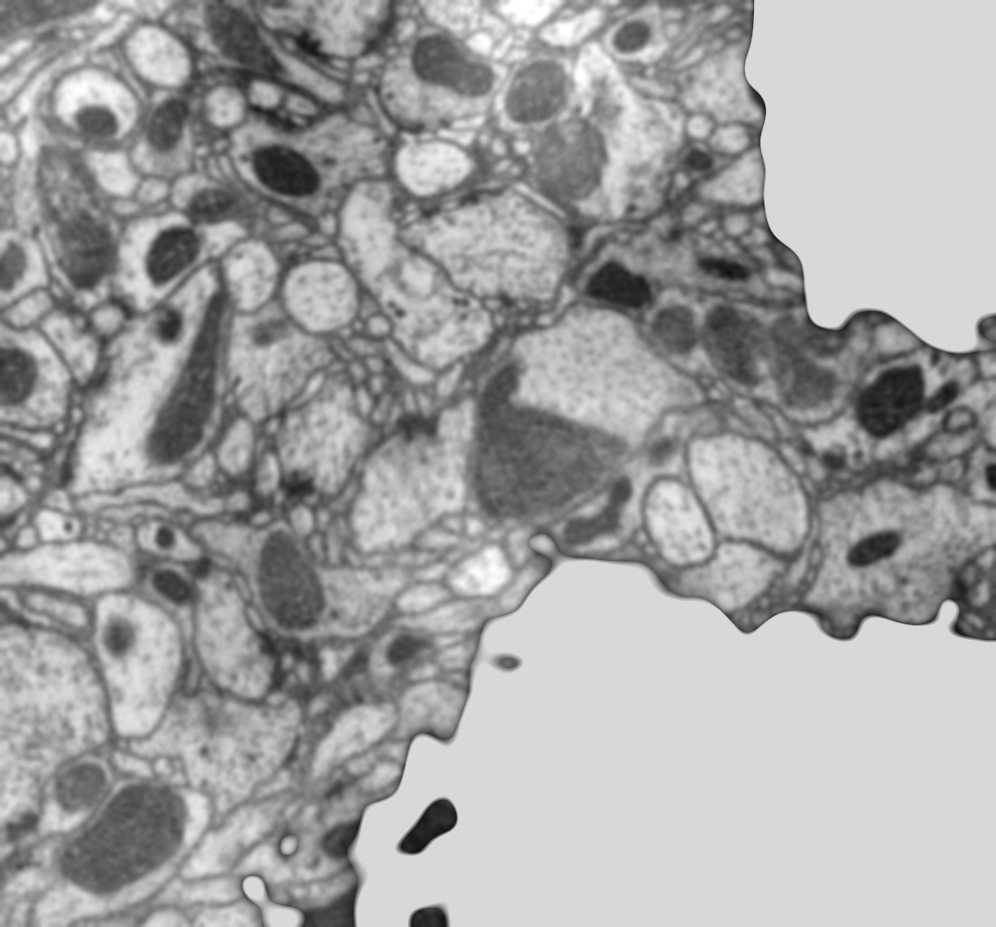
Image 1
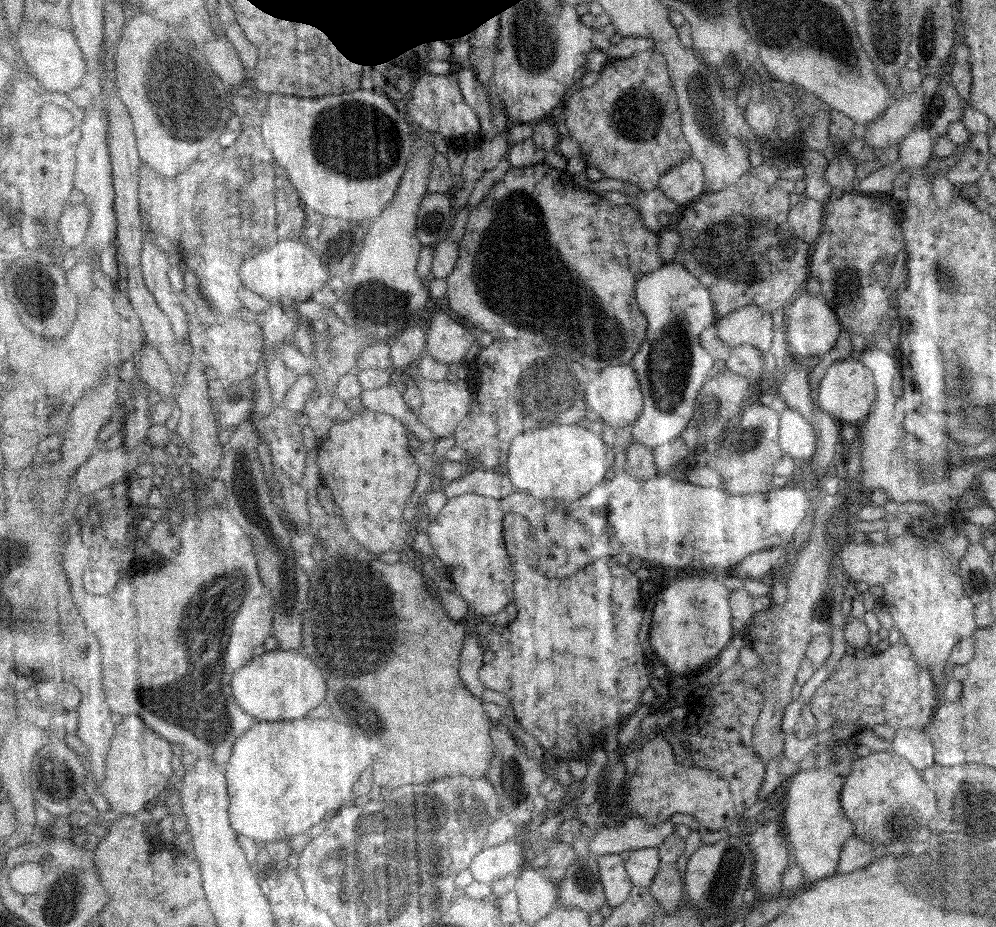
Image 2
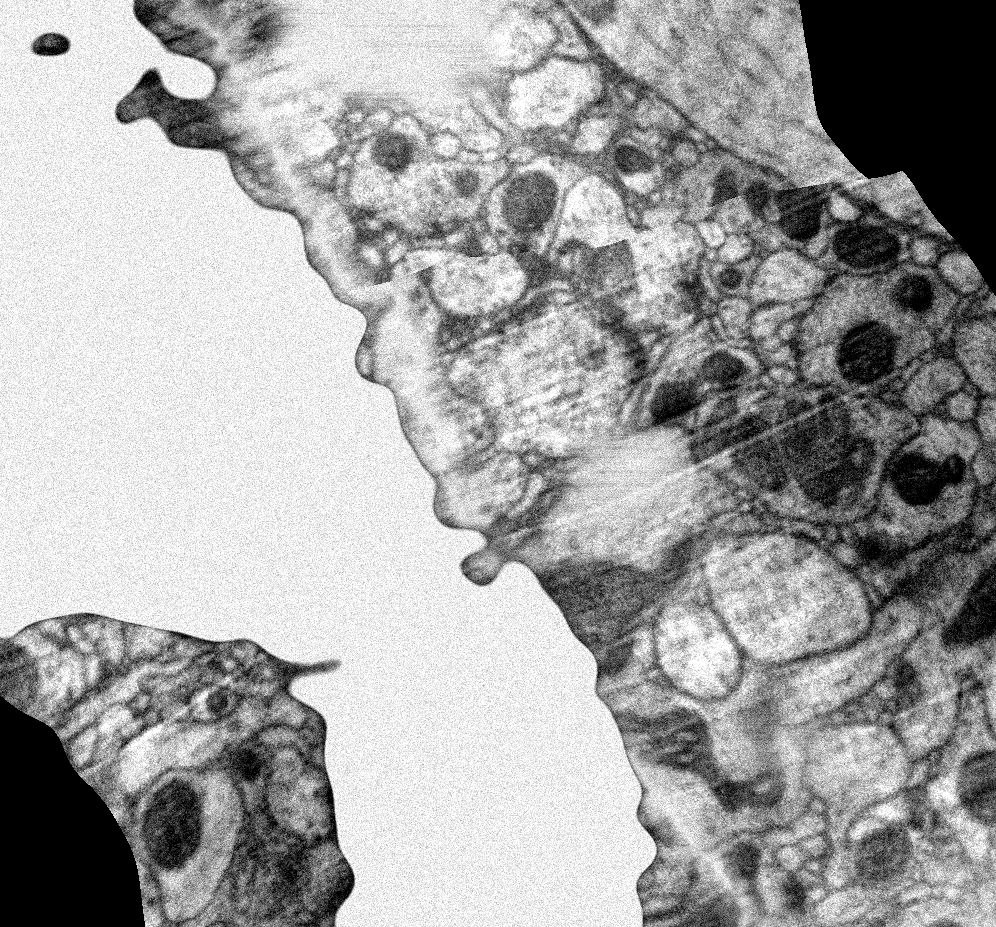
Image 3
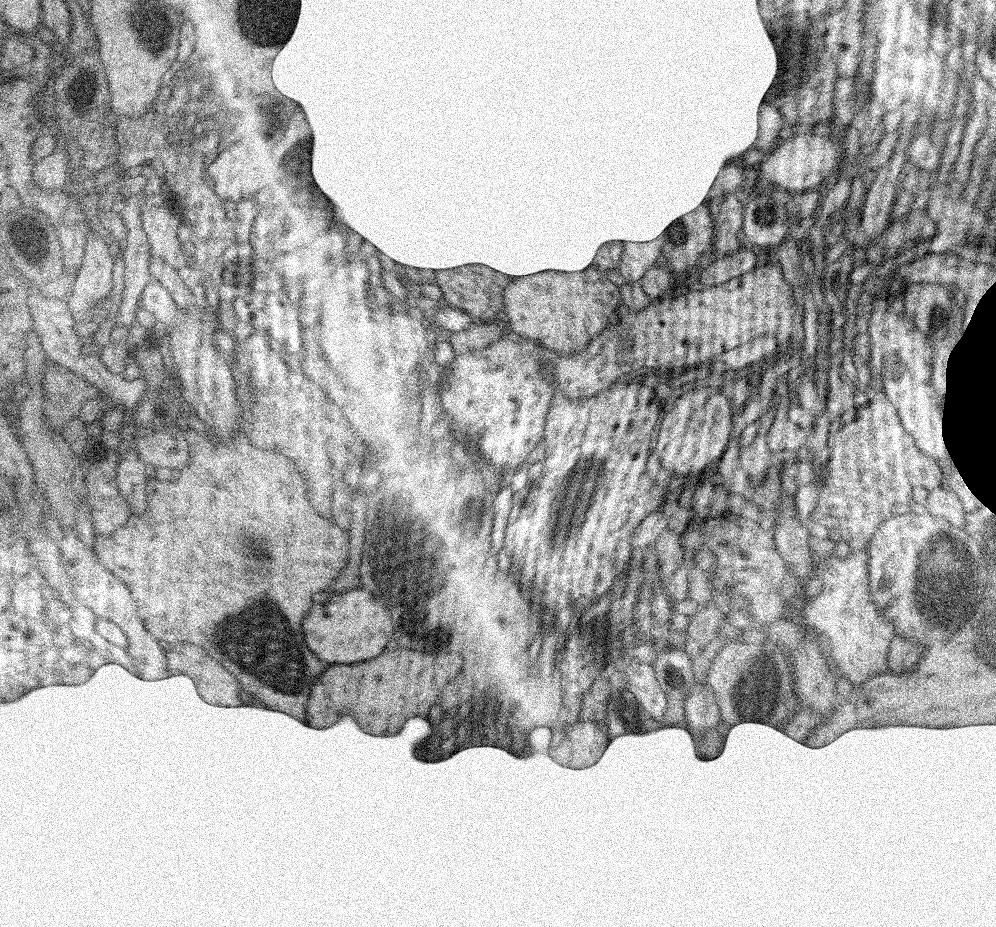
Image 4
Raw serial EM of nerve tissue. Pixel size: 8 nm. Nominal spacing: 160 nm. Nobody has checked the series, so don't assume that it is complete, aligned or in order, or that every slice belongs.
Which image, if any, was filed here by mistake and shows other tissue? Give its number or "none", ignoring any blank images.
none

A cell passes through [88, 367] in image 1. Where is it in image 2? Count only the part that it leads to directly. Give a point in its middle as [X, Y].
[651, 204]

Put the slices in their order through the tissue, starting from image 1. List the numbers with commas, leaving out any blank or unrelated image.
1, 3, 2, 4

